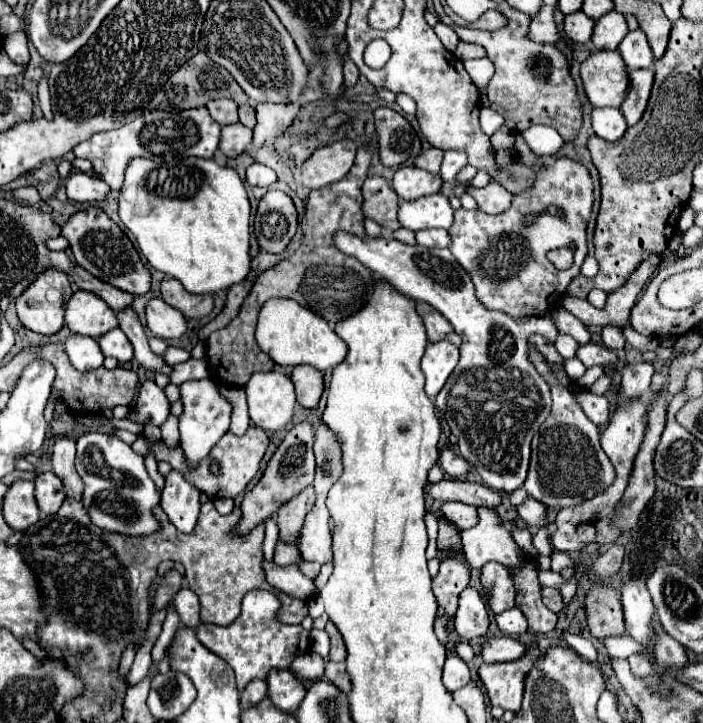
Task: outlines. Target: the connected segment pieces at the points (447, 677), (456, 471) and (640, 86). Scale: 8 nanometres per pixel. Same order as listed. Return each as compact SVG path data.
M450 655L446 659L446 665L444 665L444 673L442 673L442 681L444 685L454 693L456 689L462 689L468 681L470 681L470 669L468 665L456 657L456 655Z
M442 449L442 451L440 451L438 465L440 465L450 477L466 477L466 473L468 473L468 463L466 463L460 455L454 455L450 449Z
M630 69L630 89L626 101L620 105L622 115L626 117L628 125L636 125L648 105L652 83L654 83L654 71L652 69Z

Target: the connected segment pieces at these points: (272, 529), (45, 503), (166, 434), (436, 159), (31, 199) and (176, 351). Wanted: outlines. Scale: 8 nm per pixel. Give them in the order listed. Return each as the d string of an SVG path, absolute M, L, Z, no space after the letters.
M268 519L266 523L266 539L264 539L264 557L268 561L272 561L272 553L274 553L274 547L278 543L278 525L274 519Z
M40 473L36 477L36 501L38 507L44 513L56 513L60 509L60 505L64 503L64 489L62 489L62 481L52 473Z
M170 414L168 419L160 426L161 439L168 447L175 447L179 444L178 425L178 417Z
M432 147L432 149L428 149L428 151L422 151L422 153L416 157L414 167L438 175L438 171L440 171L440 163L442 163L442 151Z
M20 187L14 191L14 197L18 201L26 201L30 205L36 205L40 201L40 195L38 195L38 189L36 187Z
M170 347L170 349L164 353L164 357L166 357L166 361L168 361L170 365L176 365L176 363L188 361L192 355L190 355L186 349L182 349L182 347Z

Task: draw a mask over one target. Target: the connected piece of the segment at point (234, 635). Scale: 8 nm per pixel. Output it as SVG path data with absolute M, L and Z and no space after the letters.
M256 589L244 595L242 599L242 613L232 625L218 627L202 623L196 629L198 639L218 657L222 657L236 673L238 689L242 691L252 679L266 679L270 669L288 669L288 665L298 657L304 655L310 647L308 631L302 625L282 625L274 621L280 601L276 595Z

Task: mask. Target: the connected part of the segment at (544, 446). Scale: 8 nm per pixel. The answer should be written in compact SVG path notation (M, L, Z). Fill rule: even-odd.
M530 347L528 359L534 363L536 371L550 385L552 413L534 433L526 491L530 497L534 497L536 501L544 503L550 509L576 507L578 503L584 503L596 497L600 491L608 489L614 483L616 473L604 449L600 447L600 429L586 417L582 407L576 403L574 395L556 381L550 367L546 365L546 357Z

